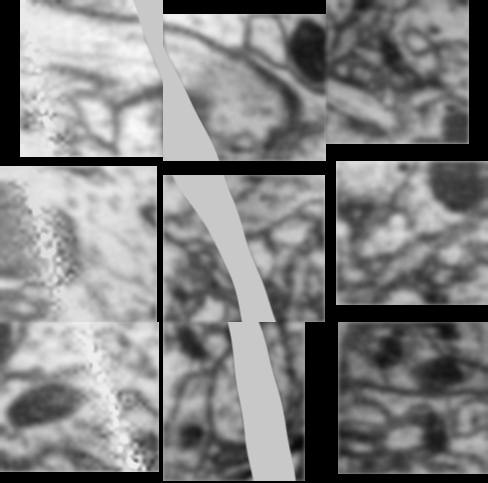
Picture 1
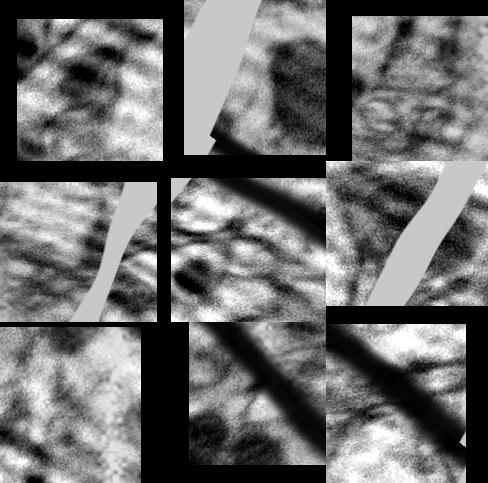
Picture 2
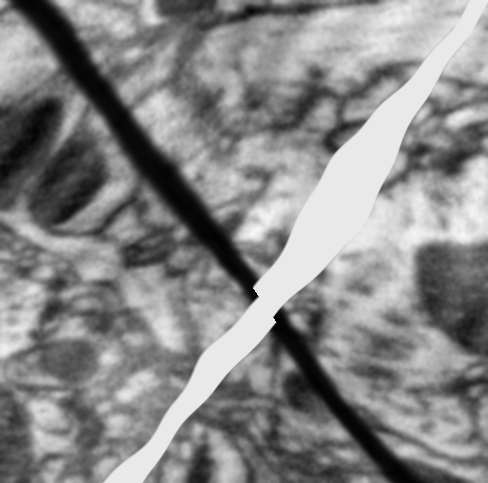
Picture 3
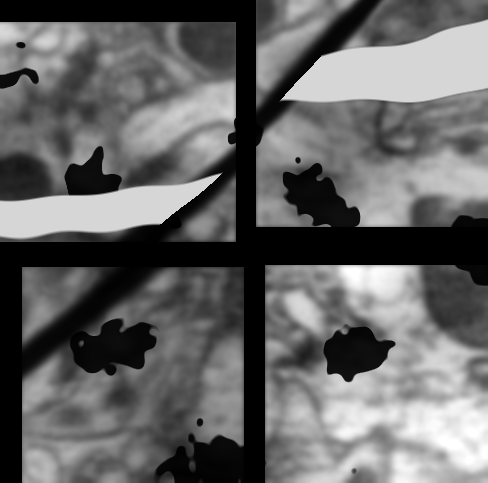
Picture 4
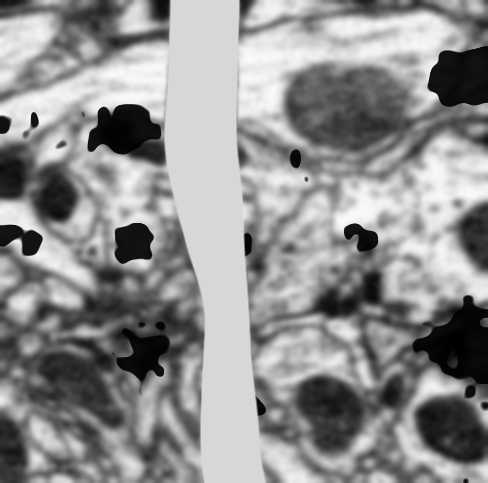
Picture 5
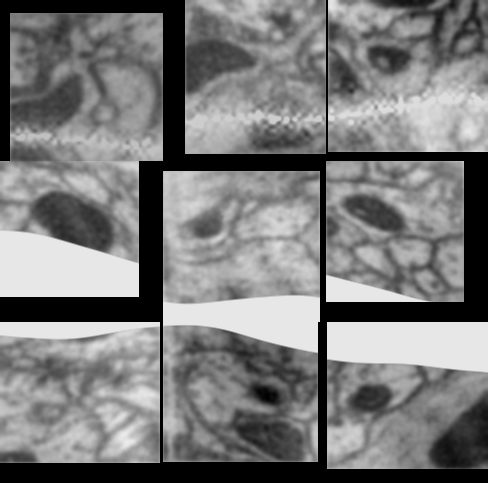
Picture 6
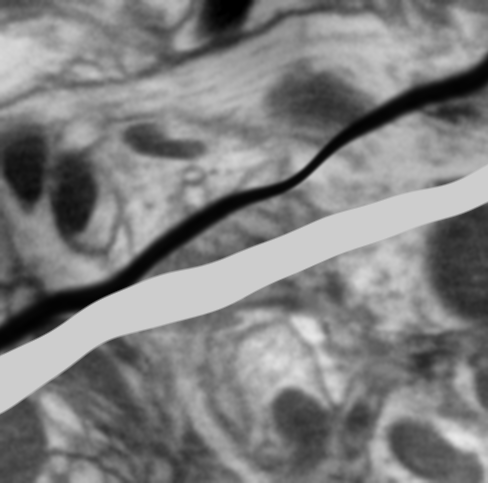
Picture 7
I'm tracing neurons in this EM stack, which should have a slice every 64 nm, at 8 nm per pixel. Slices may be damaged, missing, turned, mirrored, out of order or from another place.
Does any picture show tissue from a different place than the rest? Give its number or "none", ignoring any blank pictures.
6

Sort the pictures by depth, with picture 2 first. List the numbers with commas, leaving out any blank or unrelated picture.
2, 4, 1, 3, 7, 5

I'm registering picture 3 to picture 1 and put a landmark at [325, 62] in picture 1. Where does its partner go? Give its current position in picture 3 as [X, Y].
[173, 2]

